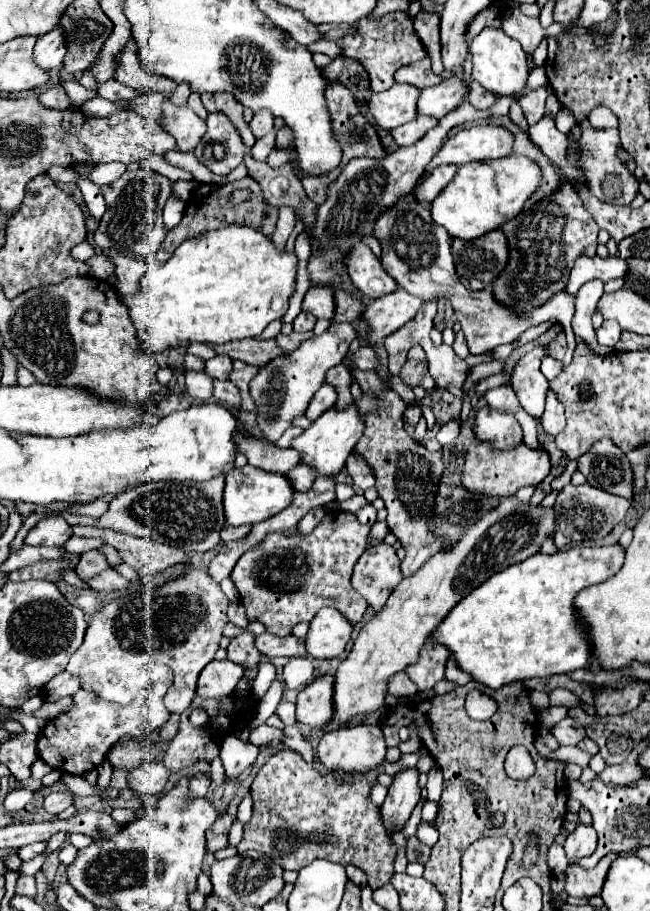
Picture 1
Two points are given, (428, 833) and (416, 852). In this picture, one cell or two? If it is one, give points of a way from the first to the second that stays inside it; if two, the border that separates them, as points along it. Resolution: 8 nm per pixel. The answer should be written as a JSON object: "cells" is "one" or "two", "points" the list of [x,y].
{"cells":"two","points":[[416,835],[421,844],[426,844],[427,846],[432,847]]}

